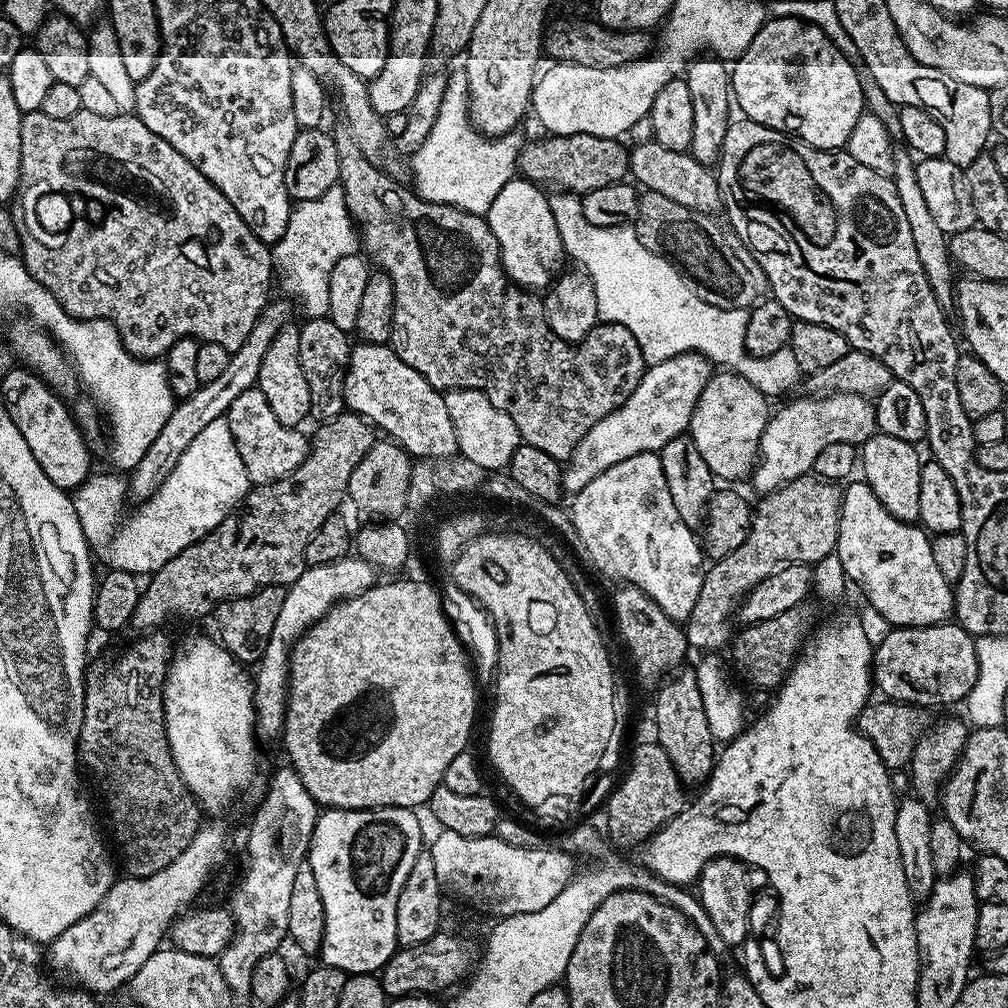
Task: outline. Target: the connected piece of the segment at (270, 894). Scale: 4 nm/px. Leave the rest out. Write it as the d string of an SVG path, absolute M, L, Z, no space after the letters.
M283 766L283 767L284 768L278 769L277 772L273 774L272 781L269 782L268 789L265 790L264 797L262 797L260 800L260 806L257 808L256 813L254 813L252 816L252 825L250 825L248 828L248 845L246 845L244 848L244 852L245 852L244 873L241 874L240 881L237 882L236 889L234 889L232 892L232 904L230 903L230 911L231 911L232 917L234 918L234 922L236 923L236 933L233 934L232 941L230 943L228 943L224 953L221 954L221 956L219 956L219 958L218 958L218 963L220 965L220 969L222 970L222 978L226 978L226 986L230 986L232 995L237 998L251 997L252 987L250 986L250 978L254 978L254 966L256 966L258 964L258 962L260 962L262 960L262 958L264 958L266 956L266 954L270 954L271 952L277 951L277 949L279 949L281 947L279 945L280 943L282 943L282 942L285 943L285 941L288 940L288 927L290 926L290 893L291 893L291 891L294 890L294 874L298 874L298 866L302 863L305 863L306 857L308 855L308 847L312 844L312 835L314 834L314 826L316 825L316 818L318 815L318 805L316 803L316 800L314 798L310 798L310 790L306 790L306 786L304 786L302 784L302 778L298 778L298 774L290 766Z

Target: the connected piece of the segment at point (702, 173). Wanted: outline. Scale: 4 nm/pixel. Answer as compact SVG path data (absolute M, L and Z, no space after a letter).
M650 139L645 144L636 144L629 151L628 171L641 189L663 194L665 198L670 198L670 202L678 202L678 206L709 214L721 211L720 184L716 180L716 172L709 165L695 160L691 151L666 150L666 146Z

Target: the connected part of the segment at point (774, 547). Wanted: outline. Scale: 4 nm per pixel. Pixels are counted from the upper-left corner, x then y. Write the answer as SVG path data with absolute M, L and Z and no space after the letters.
M815 474L800 476L759 499L752 509L752 525L746 542L742 542L734 554L726 554L726 558L715 561L712 569L709 567L704 573L698 602L686 621L688 643L693 649L720 650L716 648L724 643L725 647L733 639L732 620L744 595L780 567L785 564L814 566L835 553L842 492L833 481L822 480Z

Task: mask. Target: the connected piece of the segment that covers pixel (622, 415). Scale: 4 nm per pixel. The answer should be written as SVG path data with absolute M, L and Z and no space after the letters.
M699 352L678 354L674 358L666 358L666 362L645 367L644 376L638 386L634 386L634 394L626 398L622 407L594 422L594 426L586 430L568 457L562 468L563 491L568 494L578 493L590 486L598 474L610 470L610 466L618 466L618 462L626 462L626 458L634 458L634 454L658 454L662 446L670 442L670 438L685 435L692 427L694 406L698 406L698 398L712 375L712 361Z

